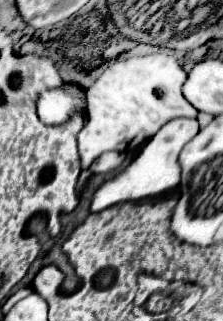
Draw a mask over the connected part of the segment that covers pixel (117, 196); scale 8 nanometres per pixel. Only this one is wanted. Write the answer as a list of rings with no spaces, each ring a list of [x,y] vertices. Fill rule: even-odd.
[[[175,118],[173,122],[167,122],[147,144],[145,148],[139,152],[139,156],[115,178],[107,180],[93,196],[91,202],[91,212],[101,212],[113,204],[119,202],[127,202],[127,200],[143,200],[143,198],[151,198],[157,196],[165,190],[171,190],[179,184],[179,162],[177,156],[181,152],[181,148],[199,132],[199,124],[197,120],[189,120],[189,118]]]

